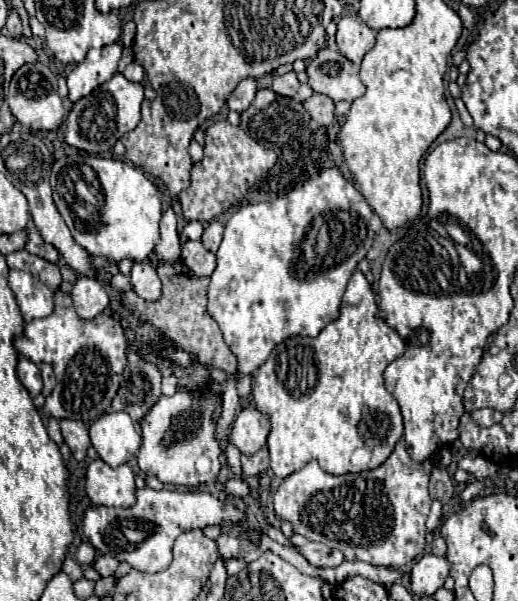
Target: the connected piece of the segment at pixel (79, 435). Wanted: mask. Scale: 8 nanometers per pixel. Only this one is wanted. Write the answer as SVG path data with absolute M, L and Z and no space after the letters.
M62 419L60 421L60 431L62 437L66 441L66 445L72 451L72 457L76 461L82 461L86 457L86 451L90 447L90 437L88 437L88 429L84 423L80 421L72 421L72 419Z

